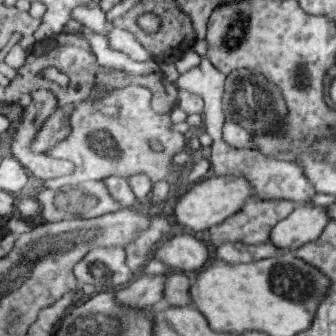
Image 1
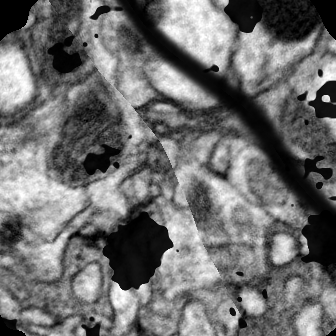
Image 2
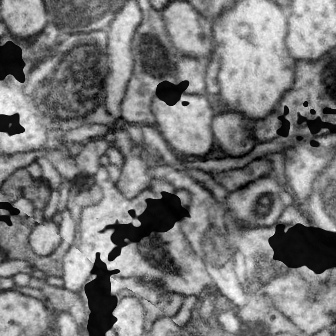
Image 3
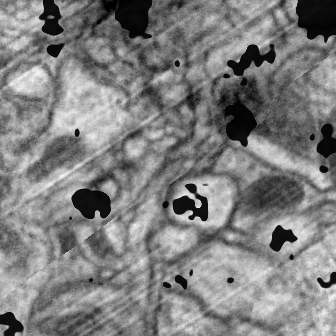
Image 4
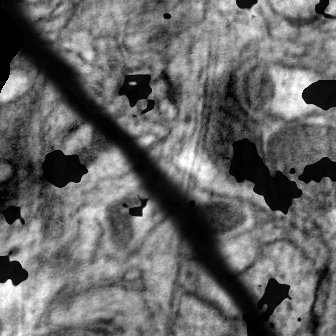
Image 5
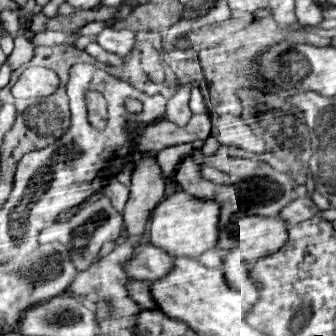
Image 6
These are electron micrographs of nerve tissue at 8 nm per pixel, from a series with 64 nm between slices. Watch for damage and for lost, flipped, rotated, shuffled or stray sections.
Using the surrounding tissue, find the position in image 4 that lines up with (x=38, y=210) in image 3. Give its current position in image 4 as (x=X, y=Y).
(x=139, y=51)

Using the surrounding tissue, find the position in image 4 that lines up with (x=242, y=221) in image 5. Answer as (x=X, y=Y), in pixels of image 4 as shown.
(x=300, y=200)

